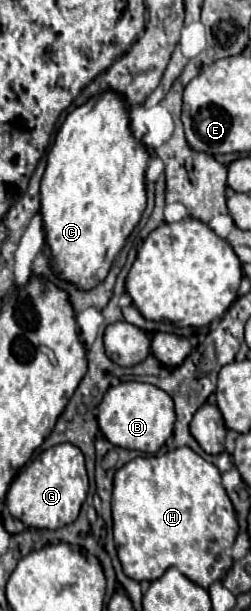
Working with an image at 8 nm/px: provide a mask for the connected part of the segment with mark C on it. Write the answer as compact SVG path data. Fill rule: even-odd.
M115 92L93 96L87 104L73 110L61 124L53 148L47 156L47 168L41 178L41 220L45 230L45 244L51 254L51 270L57 278L75 284L79 290L91 290L99 286L113 258L123 248L127 236L139 224L145 210L145 170L149 164L149 152L135 140L129 128L129 114L125 102Z

